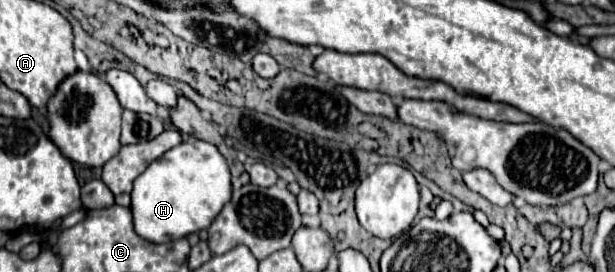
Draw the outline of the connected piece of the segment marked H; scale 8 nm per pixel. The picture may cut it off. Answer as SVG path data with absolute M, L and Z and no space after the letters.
M196 139L190 143L182 141L150 163L150 167L134 181L130 209L136 233L142 239L148 239L150 243L168 243L208 229L230 197L232 183L226 159L216 145Z

